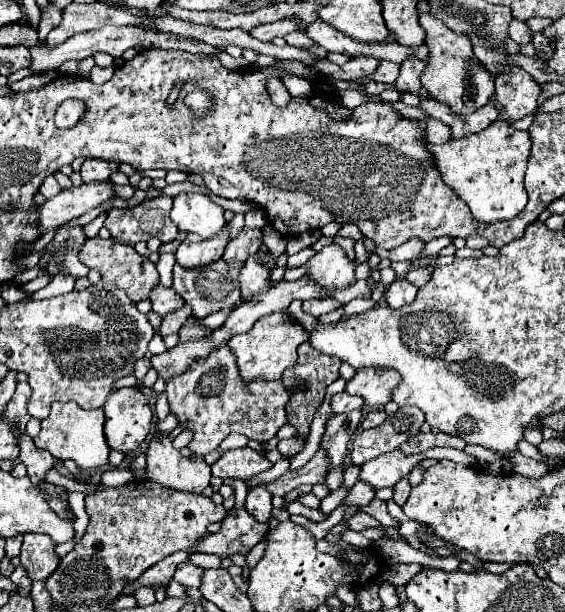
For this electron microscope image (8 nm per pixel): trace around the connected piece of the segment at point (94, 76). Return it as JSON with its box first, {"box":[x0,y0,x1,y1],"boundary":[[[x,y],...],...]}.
{"box":[89,66,115,84],"boundary":[[[93,66],[93,70],[91,70],[89,78],[91,78],[93,82],[97,82],[97,84],[103,84],[103,82],[107,82],[107,80],[113,76],[113,70],[115,70],[115,66],[107,66],[107,68]]]}

